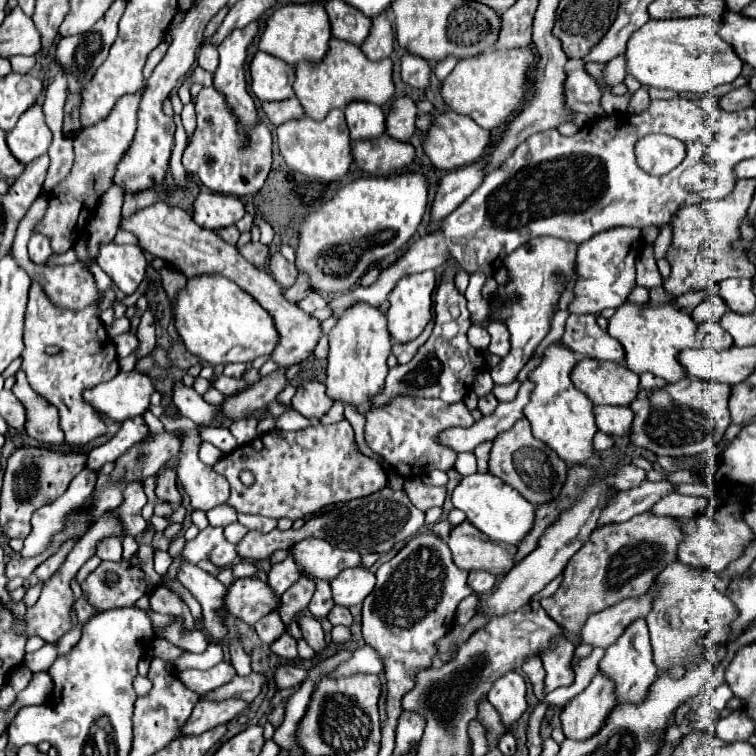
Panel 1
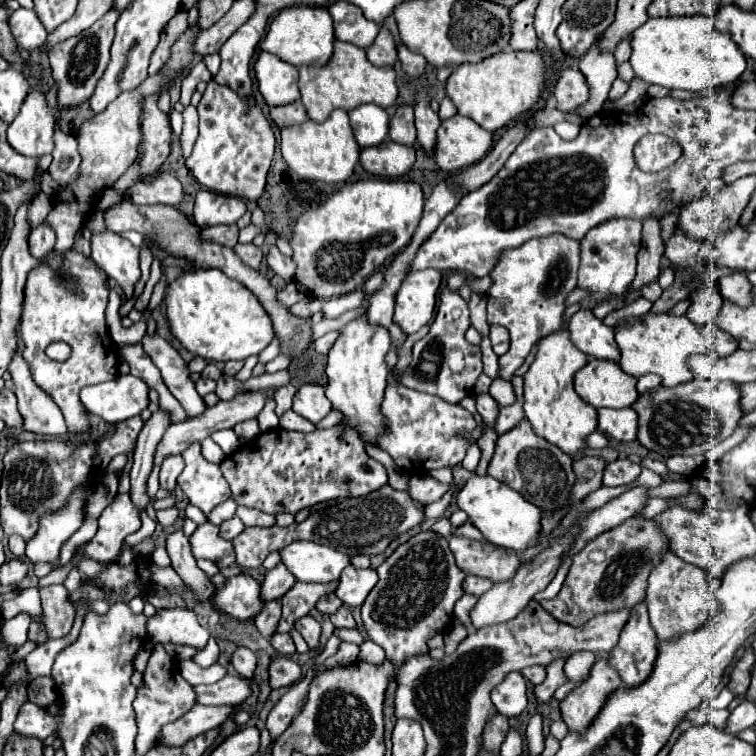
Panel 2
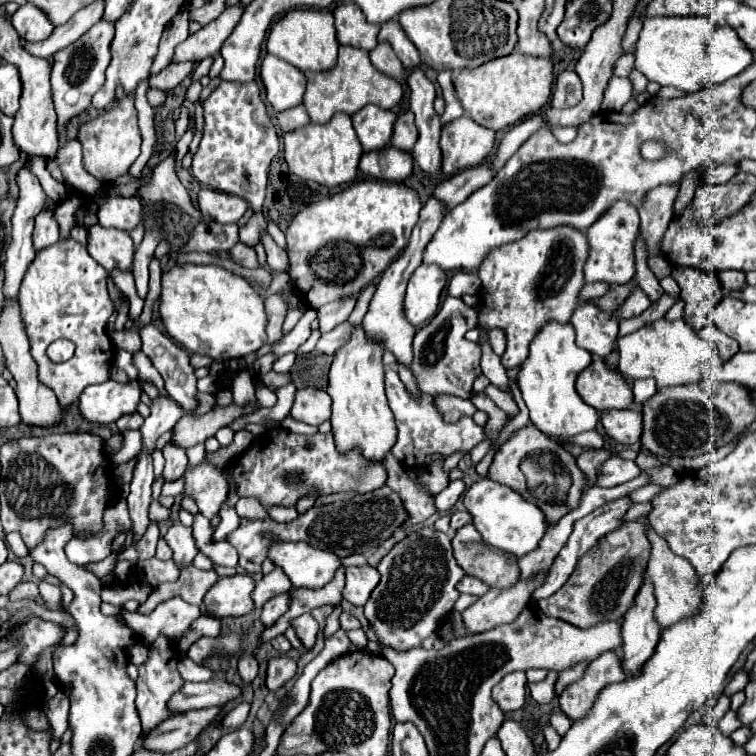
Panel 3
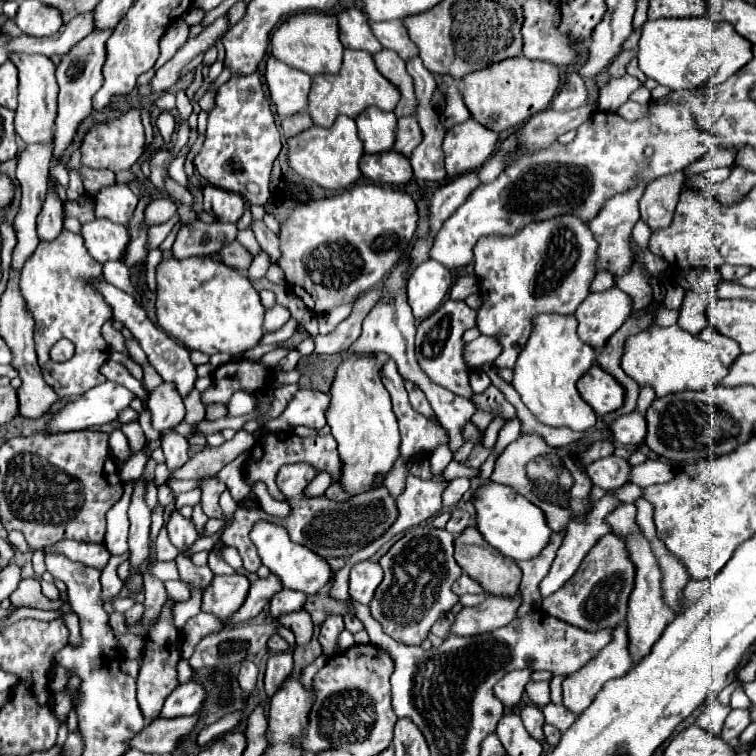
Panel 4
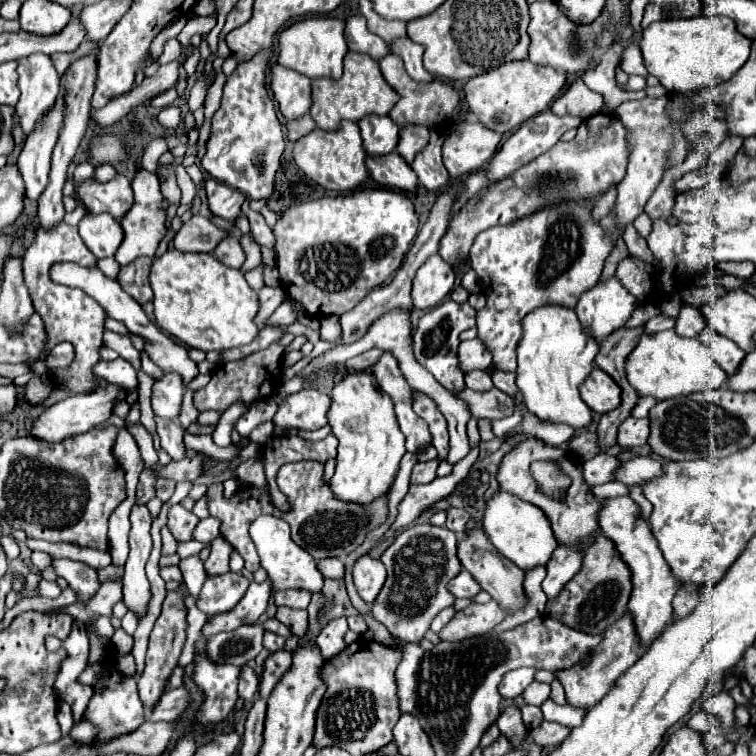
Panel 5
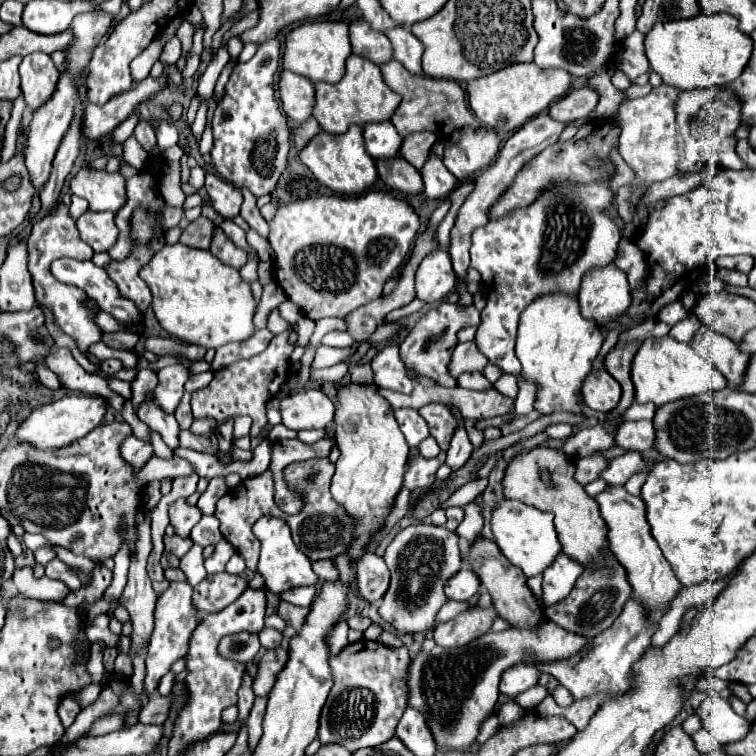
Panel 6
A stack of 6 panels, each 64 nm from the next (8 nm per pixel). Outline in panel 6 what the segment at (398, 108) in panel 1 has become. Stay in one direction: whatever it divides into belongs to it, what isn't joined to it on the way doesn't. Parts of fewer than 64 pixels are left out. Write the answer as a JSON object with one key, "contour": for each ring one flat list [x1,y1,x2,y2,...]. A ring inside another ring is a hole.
{"contour":[[416,132,412,136,406,136,400,156,406,158,418,170,422,170,422,164,426,164,426,160,430,158,430,148,434,142,436,136,432,132]]}

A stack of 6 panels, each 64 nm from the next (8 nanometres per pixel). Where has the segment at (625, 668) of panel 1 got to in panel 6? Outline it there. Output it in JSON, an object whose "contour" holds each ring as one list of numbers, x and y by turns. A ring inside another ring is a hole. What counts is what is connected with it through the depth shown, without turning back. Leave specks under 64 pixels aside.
{"contour":[[608,486,604,492,596,494,594,500,600,506,602,518,608,524,610,552,624,566,628,574,628,582,634,590,634,596,642,600,642,604,650,610,650,620,660,620,670,608,672,598,680,592,682,584,678,584,670,564,658,564,662,560,662,552,656,540,650,534,650,526,646,520,646,508,638,496,632,496,622,486]]}

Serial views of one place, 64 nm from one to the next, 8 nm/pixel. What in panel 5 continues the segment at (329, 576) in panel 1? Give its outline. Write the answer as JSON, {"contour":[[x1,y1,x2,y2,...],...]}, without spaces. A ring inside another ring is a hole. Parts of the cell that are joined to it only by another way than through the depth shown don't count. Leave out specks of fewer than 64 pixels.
{"contour":[[260,516,250,526,250,536,258,548,260,566,266,570,272,590,288,590,288,588,302,588,310,592,320,592,324,576,316,568,316,560,302,550,294,540,290,538,290,526,276,516]]}

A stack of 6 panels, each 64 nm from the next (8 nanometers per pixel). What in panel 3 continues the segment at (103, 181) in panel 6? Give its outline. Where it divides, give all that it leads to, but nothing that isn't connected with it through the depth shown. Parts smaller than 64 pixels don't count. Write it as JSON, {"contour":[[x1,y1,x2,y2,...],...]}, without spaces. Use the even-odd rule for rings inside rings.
{"contour":[[110,196,98,210,98,220,104,228,134,230,146,218,140,198,136,196]]}

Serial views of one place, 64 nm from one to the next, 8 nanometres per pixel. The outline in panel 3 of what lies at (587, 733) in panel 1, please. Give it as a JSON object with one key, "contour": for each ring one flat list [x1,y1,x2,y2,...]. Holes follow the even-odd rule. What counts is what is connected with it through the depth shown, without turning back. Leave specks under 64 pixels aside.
{"contour":[[620,650,604,652,586,666,584,676,580,680,564,688,564,692,558,698,562,712,566,712,566,716,570,716,572,720,580,720,592,708,598,692,606,684,620,680,626,680]]}

